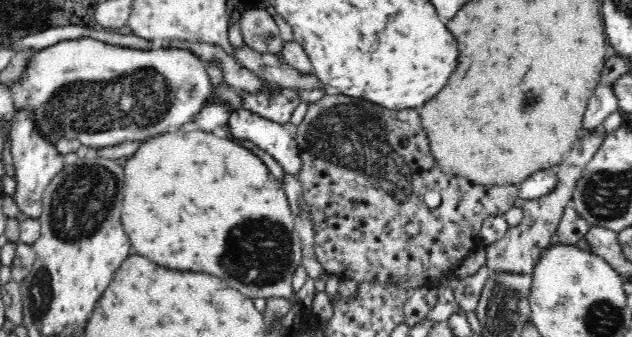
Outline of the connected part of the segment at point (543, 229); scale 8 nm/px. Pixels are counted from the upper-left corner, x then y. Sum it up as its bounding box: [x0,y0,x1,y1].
[486,126,606,274]

